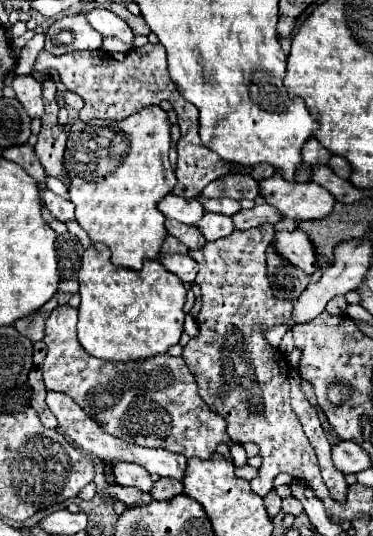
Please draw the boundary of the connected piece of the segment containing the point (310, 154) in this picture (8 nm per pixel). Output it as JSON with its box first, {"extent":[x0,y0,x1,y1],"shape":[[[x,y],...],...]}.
{"extent":[302,138,332,166],"shape":[[[310,138],[302,148],[302,158],[312,166],[328,166],[328,158],[332,158],[332,152],[328,152],[316,138]]]}

